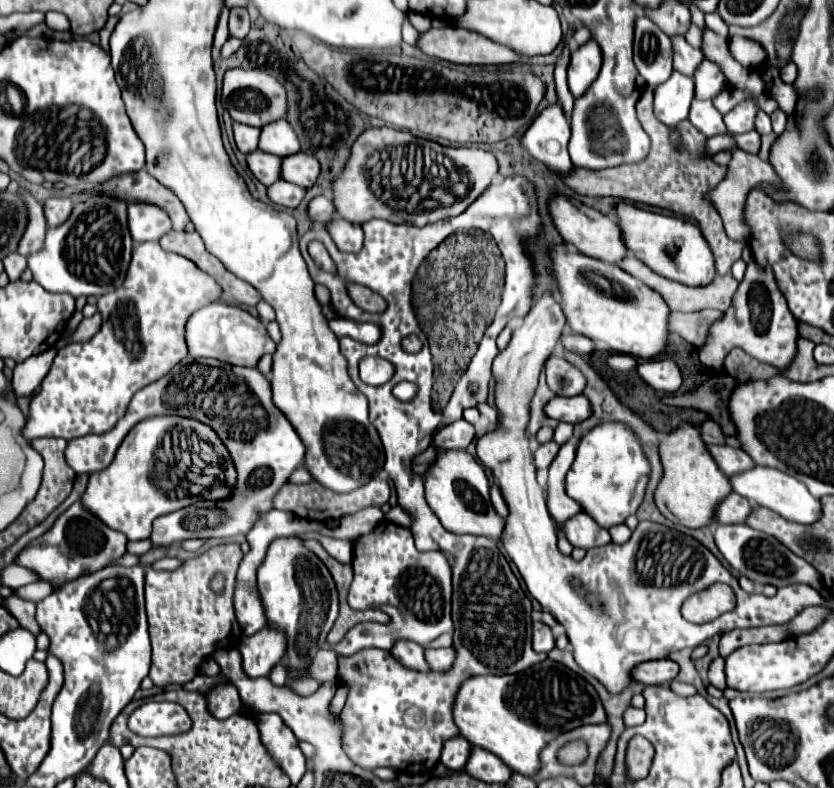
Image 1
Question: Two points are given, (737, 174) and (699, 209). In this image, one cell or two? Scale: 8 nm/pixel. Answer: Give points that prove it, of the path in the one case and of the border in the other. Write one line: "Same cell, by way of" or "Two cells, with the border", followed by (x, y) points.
Two cells, with the border (727, 167), (724, 180), (715, 189), (707, 192), (706, 199), (716, 208), (718, 215), (722, 218), (723, 226), (729, 239), (745, 242)

